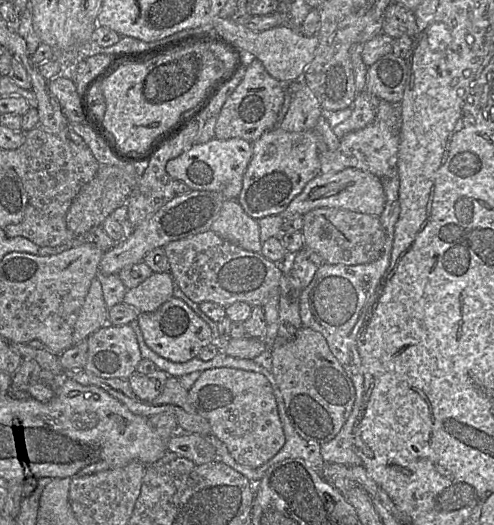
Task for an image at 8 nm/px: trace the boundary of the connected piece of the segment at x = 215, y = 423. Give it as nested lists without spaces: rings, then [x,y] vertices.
[[[226,367],[205,370],[188,390],[188,396],[196,411],[209,422],[212,435],[225,445],[237,463],[261,467],[284,446],[286,438],[278,404],[264,375]]]

